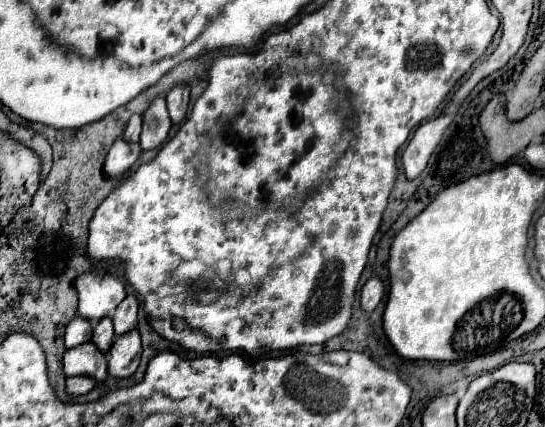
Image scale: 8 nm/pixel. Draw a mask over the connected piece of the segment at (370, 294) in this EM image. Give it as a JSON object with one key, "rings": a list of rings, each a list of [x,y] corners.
{"rings":[[[373,274],[361,290],[361,308],[373,312],[377,304],[383,300],[383,296],[385,296],[385,284],[377,274]]]}

